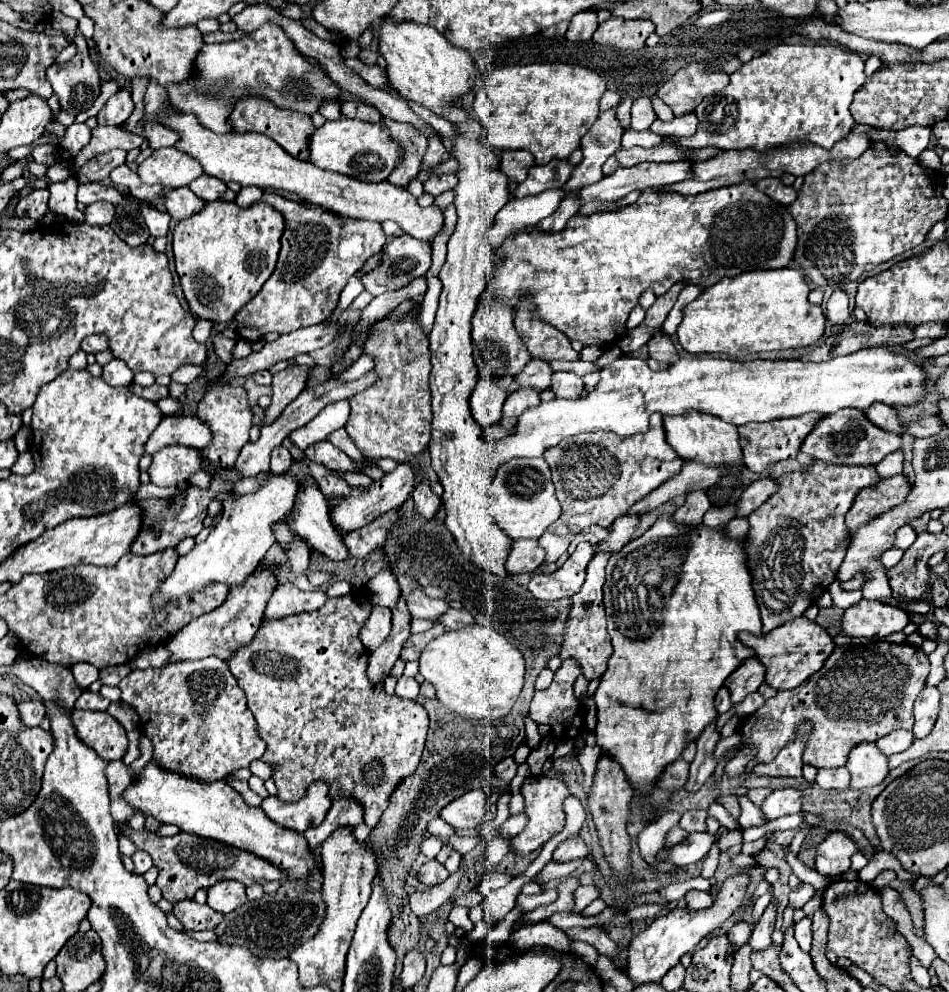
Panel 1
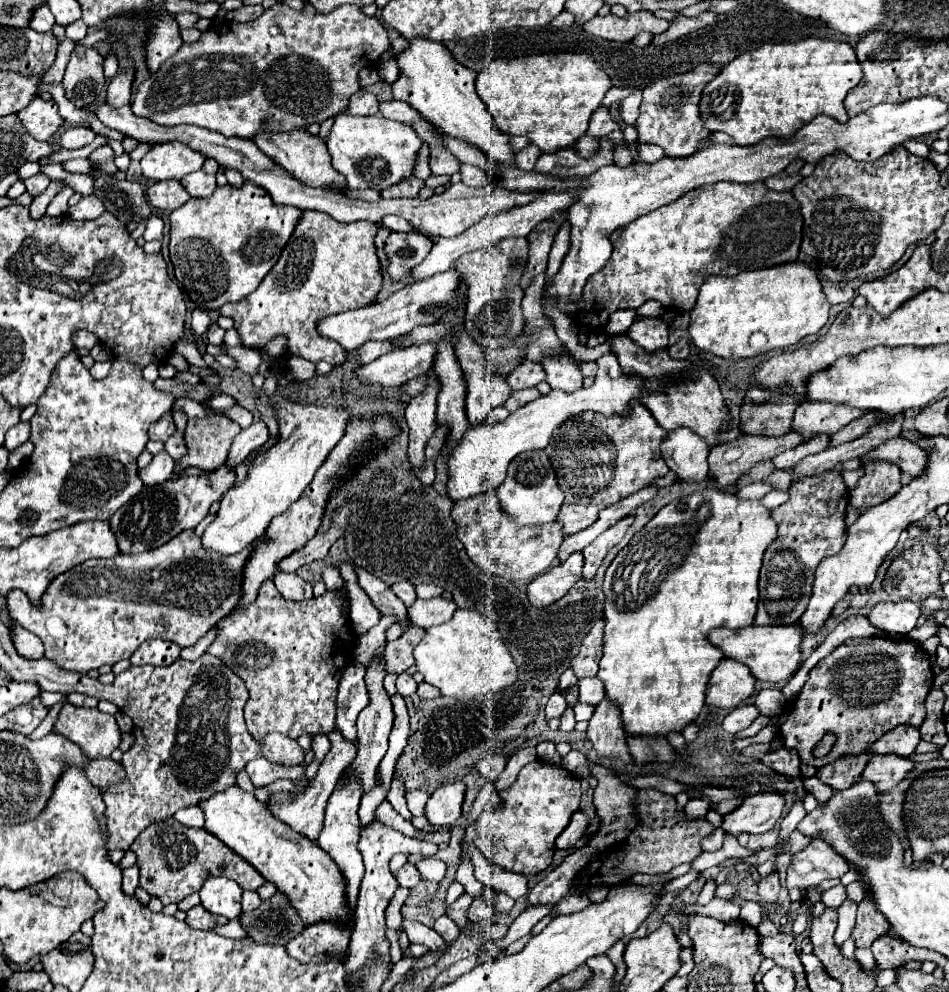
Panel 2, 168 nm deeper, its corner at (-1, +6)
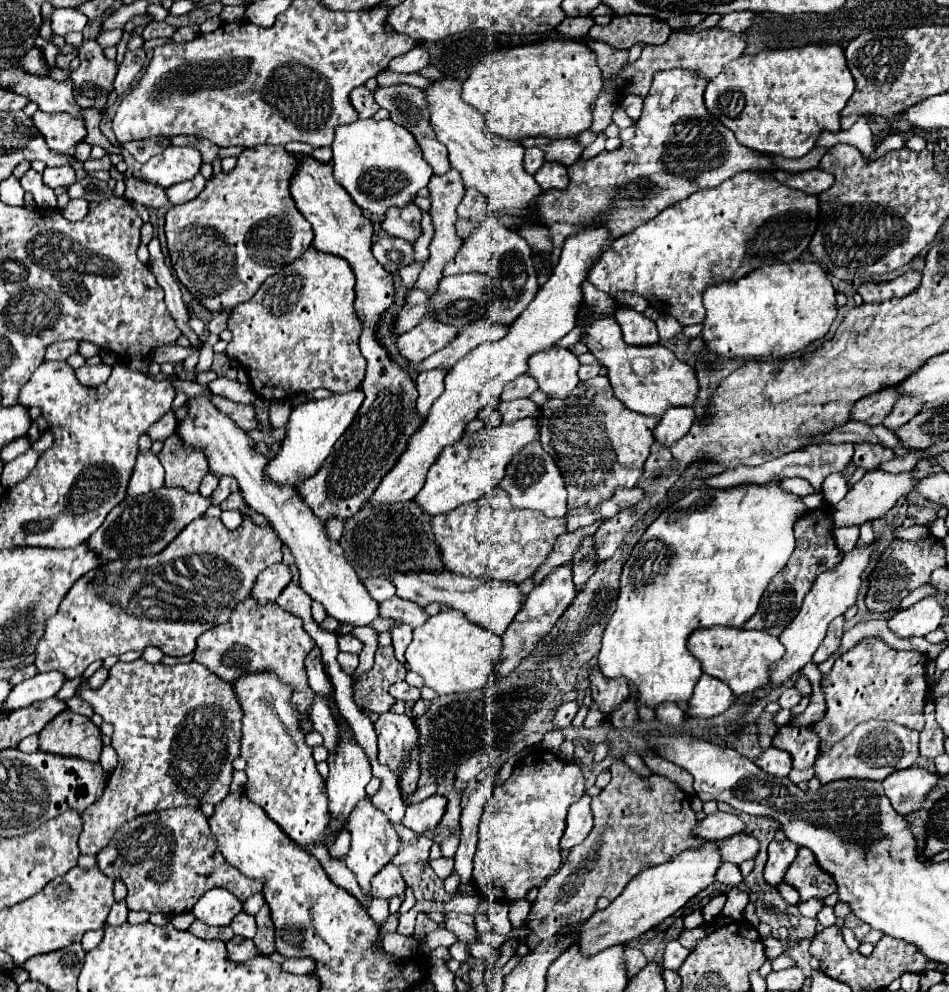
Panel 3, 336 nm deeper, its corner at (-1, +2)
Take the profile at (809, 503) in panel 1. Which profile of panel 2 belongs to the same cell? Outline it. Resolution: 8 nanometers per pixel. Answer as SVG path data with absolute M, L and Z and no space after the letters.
M838 470L824 472L820 476L804 478L790 486L790 500L772 510L778 522L780 538L764 556L760 570L760 602L754 624L774 624L790 626L800 620L812 594L812 580L816 564L822 558L832 556L844 548L846 540L846 484Z

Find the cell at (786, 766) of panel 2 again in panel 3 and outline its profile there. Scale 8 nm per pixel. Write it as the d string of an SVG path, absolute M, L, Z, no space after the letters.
M772 746L760 752L754 764L772 776L788 776L792 770L792 758L788 756L788 752Z

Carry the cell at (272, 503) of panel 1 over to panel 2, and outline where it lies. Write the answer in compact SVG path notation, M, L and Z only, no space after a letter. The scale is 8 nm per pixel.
M266 378L262 390L274 402L280 442L254 460L246 480L240 486L230 488L222 496L220 512L216 514L216 520L206 528L202 536L202 544L206 548L212 548L228 556L248 548L256 538L260 538L266 532L274 516L284 512L288 504L300 498L304 488L312 482L320 464L344 436L344 428L350 418L350 412L340 406L302 404L280 396L276 378Z

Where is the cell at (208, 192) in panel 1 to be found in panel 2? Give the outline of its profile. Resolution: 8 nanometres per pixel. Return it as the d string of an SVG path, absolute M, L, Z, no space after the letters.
M198 170L198 172L192 172L188 176L184 176L180 180L180 184L184 186L184 190L190 194L190 196L210 196L216 188L216 178Z

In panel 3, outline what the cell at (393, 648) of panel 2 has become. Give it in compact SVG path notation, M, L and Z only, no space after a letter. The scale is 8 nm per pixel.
M392 646L378 648L374 668L366 672L354 686L354 702L362 712L388 712L394 702L394 698L388 694L388 688L390 684L404 680L406 672L406 662L396 660Z

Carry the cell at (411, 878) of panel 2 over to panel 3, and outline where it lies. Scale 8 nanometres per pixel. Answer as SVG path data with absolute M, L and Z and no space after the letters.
M386 864L372 880L372 896L392 898L406 890L406 882L394 864Z

